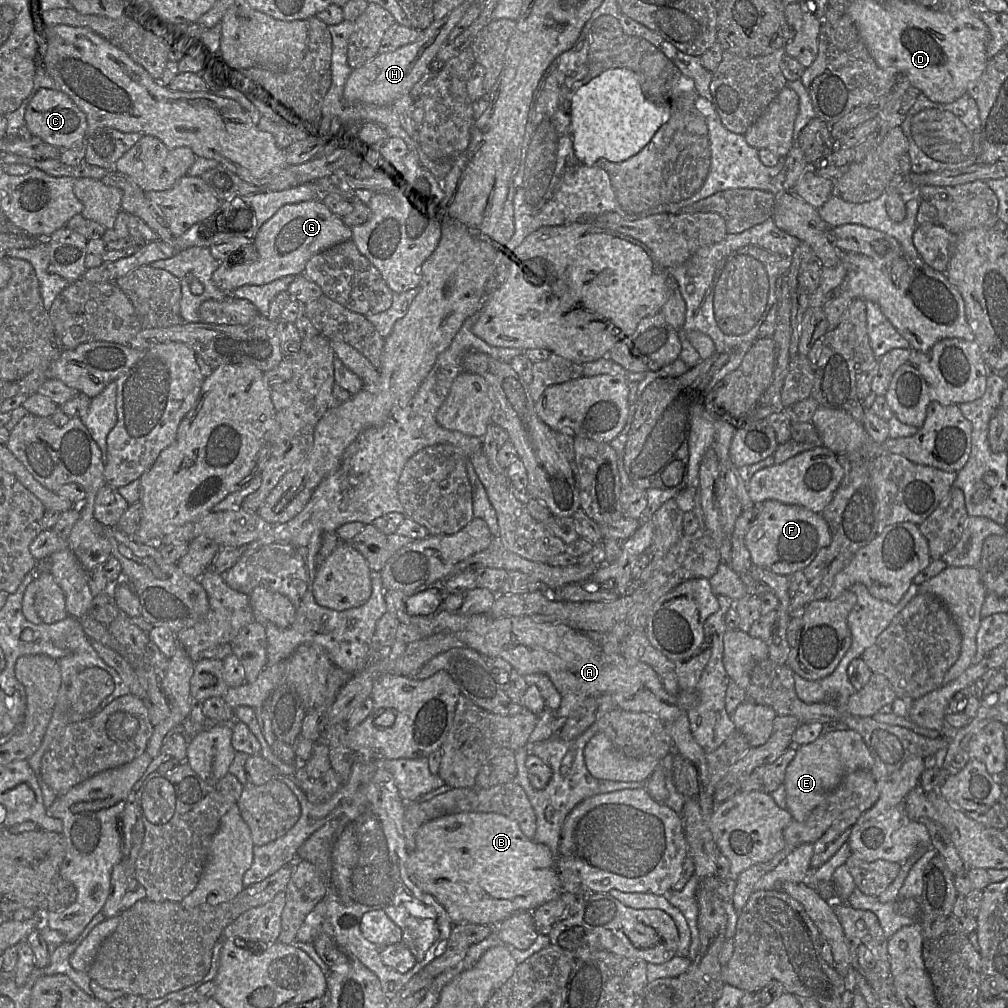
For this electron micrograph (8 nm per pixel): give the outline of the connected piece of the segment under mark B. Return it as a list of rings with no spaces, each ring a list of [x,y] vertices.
[[[459,812],[444,815],[423,824],[416,835],[415,849],[410,852],[407,861],[407,871],[412,882],[420,890],[432,895],[446,908],[454,926],[466,923],[486,924],[492,927],[492,931],[498,931],[498,925],[513,913],[519,911],[533,911],[538,906],[556,898],[562,891],[556,867],[556,859],[549,847],[527,838],[515,820],[495,812]]]

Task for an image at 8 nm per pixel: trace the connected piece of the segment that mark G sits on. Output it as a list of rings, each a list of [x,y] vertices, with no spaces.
[[[309,200],[282,206],[266,221],[254,240],[257,260],[248,261],[248,250],[243,250],[236,261],[221,262],[213,274],[215,285],[225,293],[233,293],[244,285],[265,285],[285,276],[304,275],[308,260],[315,254],[352,240],[352,229],[343,219],[333,214],[322,200]]]

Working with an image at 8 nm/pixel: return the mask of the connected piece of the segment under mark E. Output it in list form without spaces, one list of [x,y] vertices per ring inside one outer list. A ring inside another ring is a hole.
[[[854,730],[820,734],[815,741],[796,747],[796,755],[786,769],[784,786],[787,810],[798,822],[805,821],[825,796],[839,785],[845,775],[859,769],[871,770],[874,764],[863,738]]]

